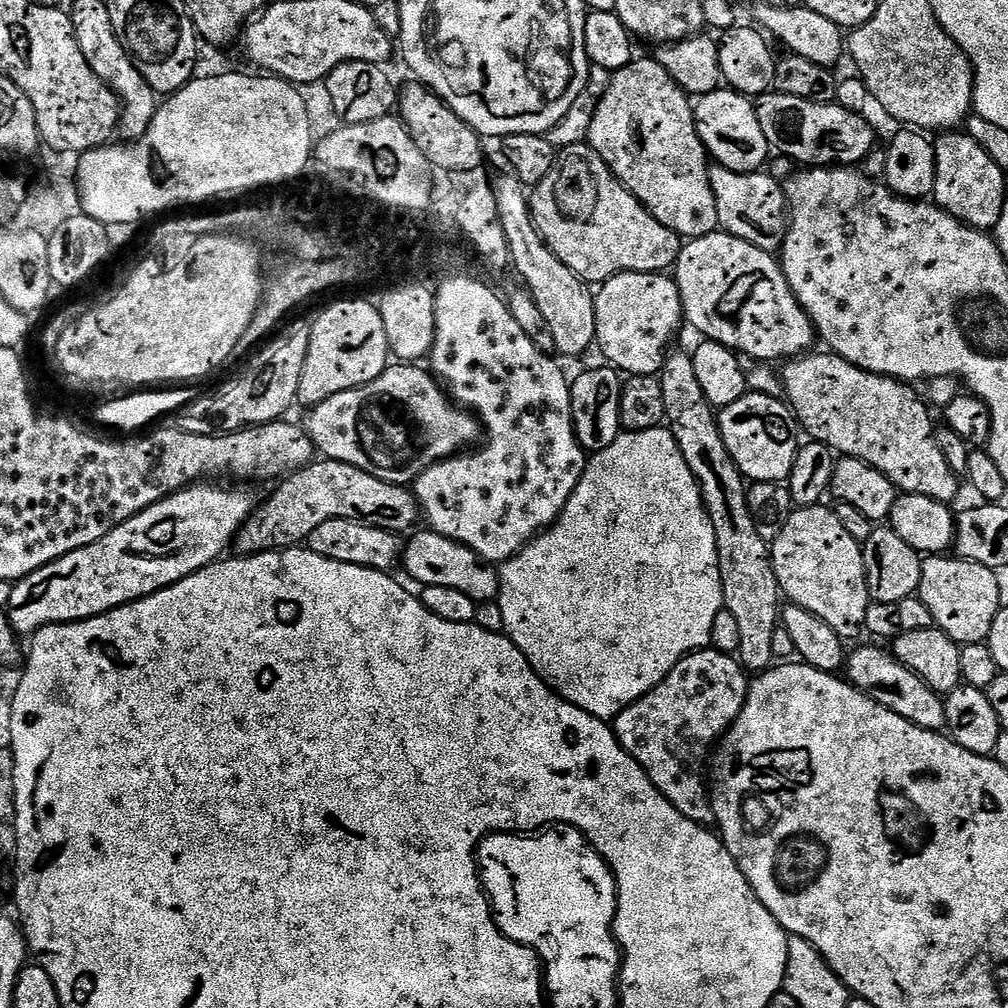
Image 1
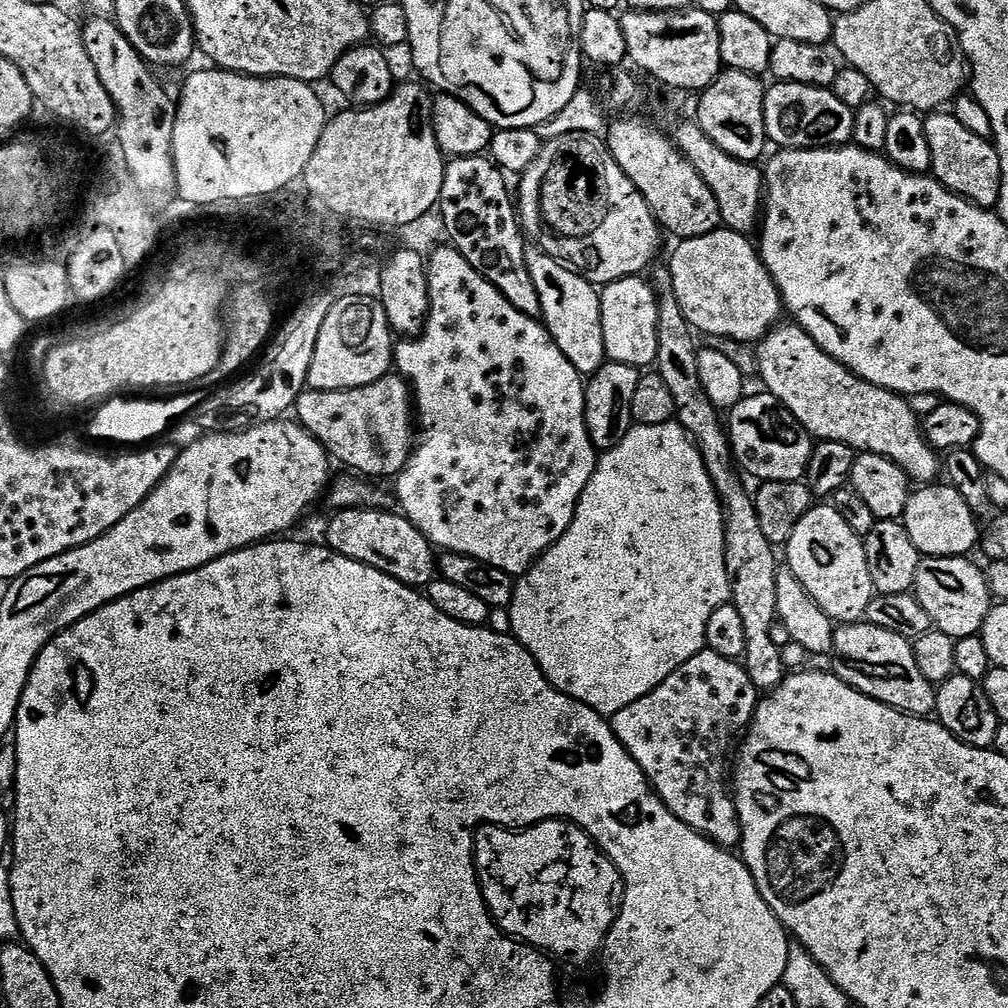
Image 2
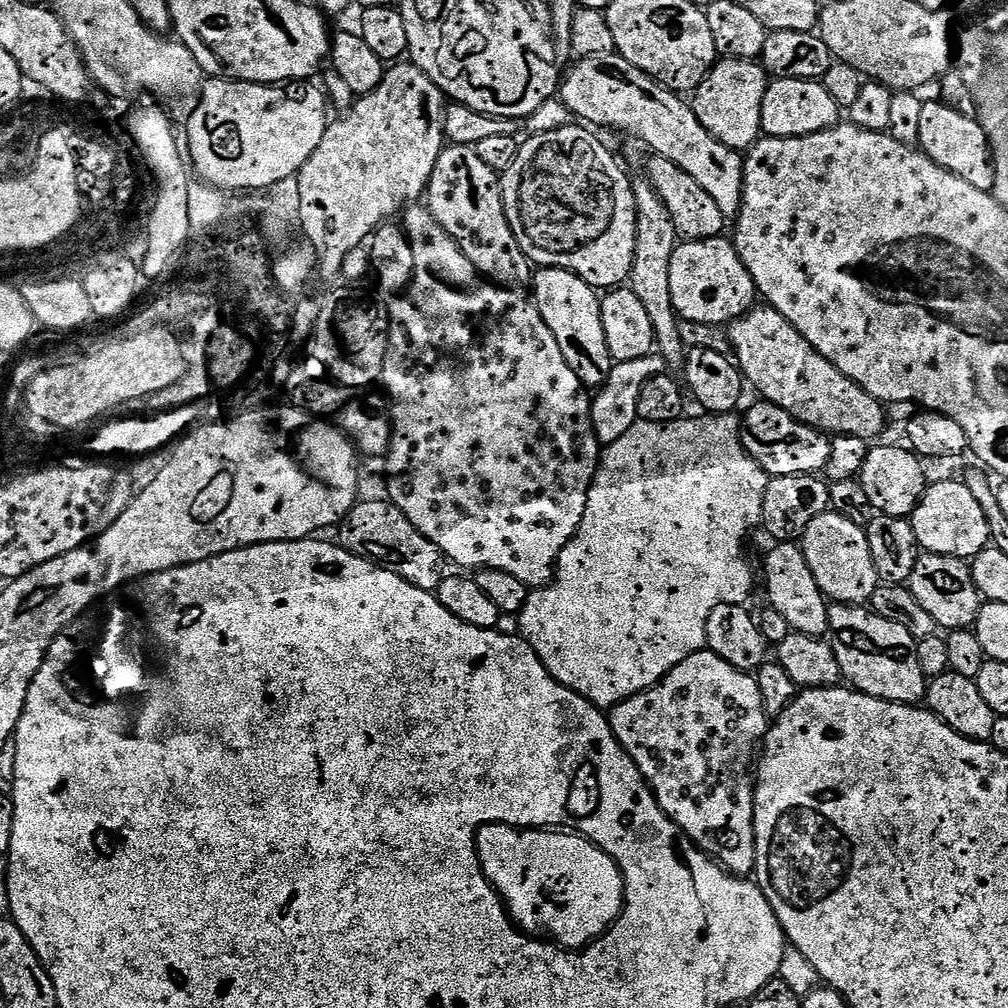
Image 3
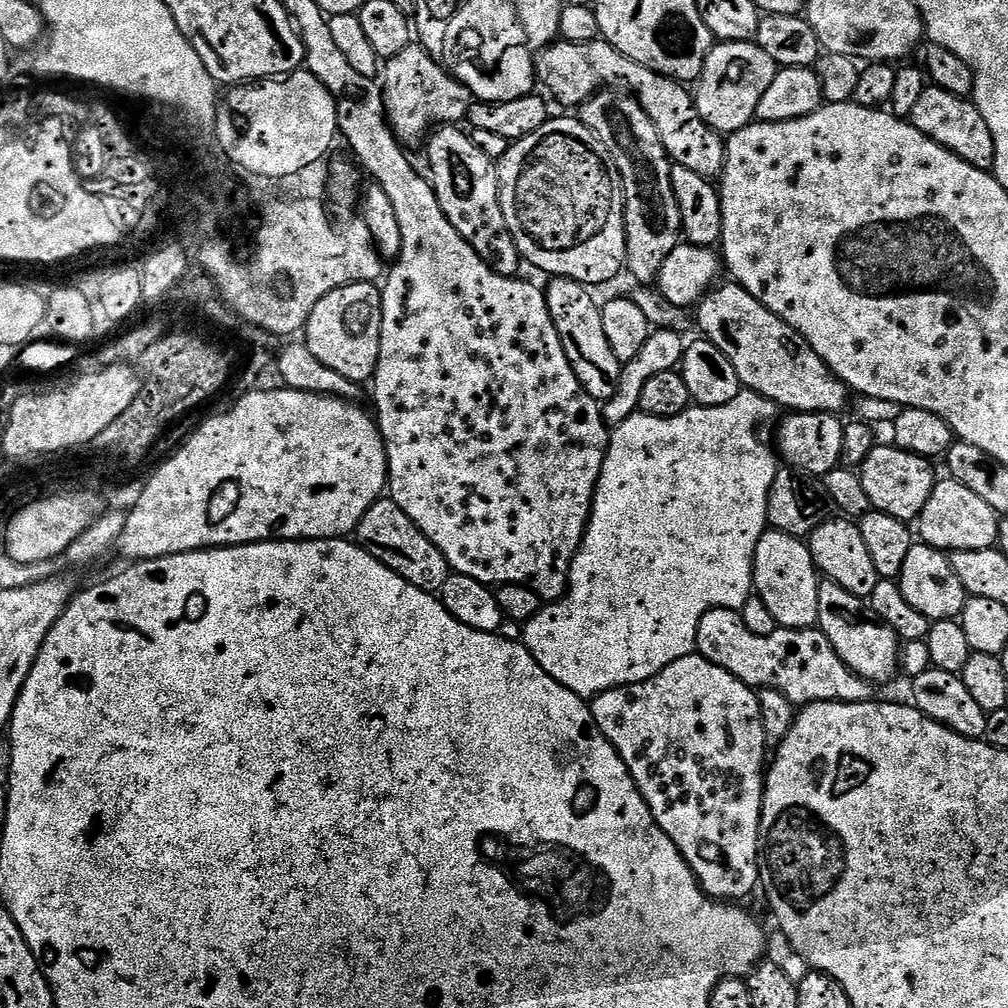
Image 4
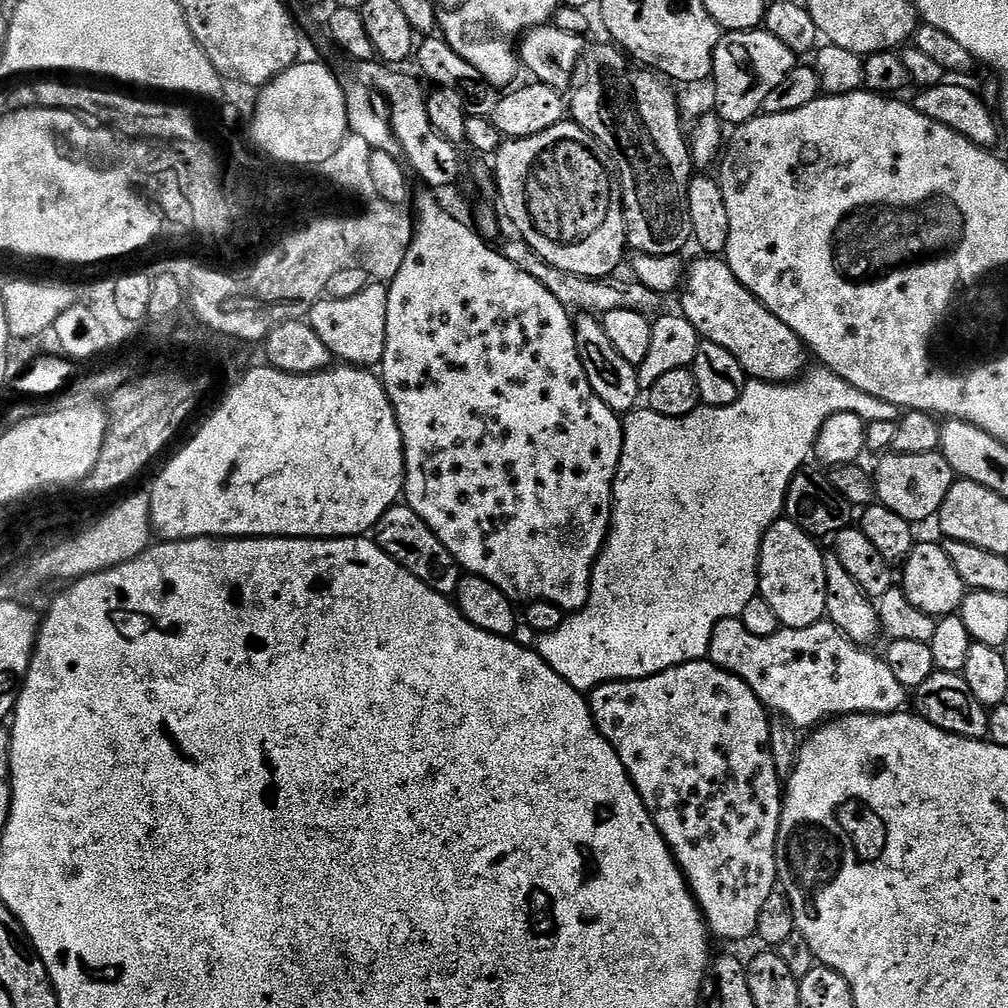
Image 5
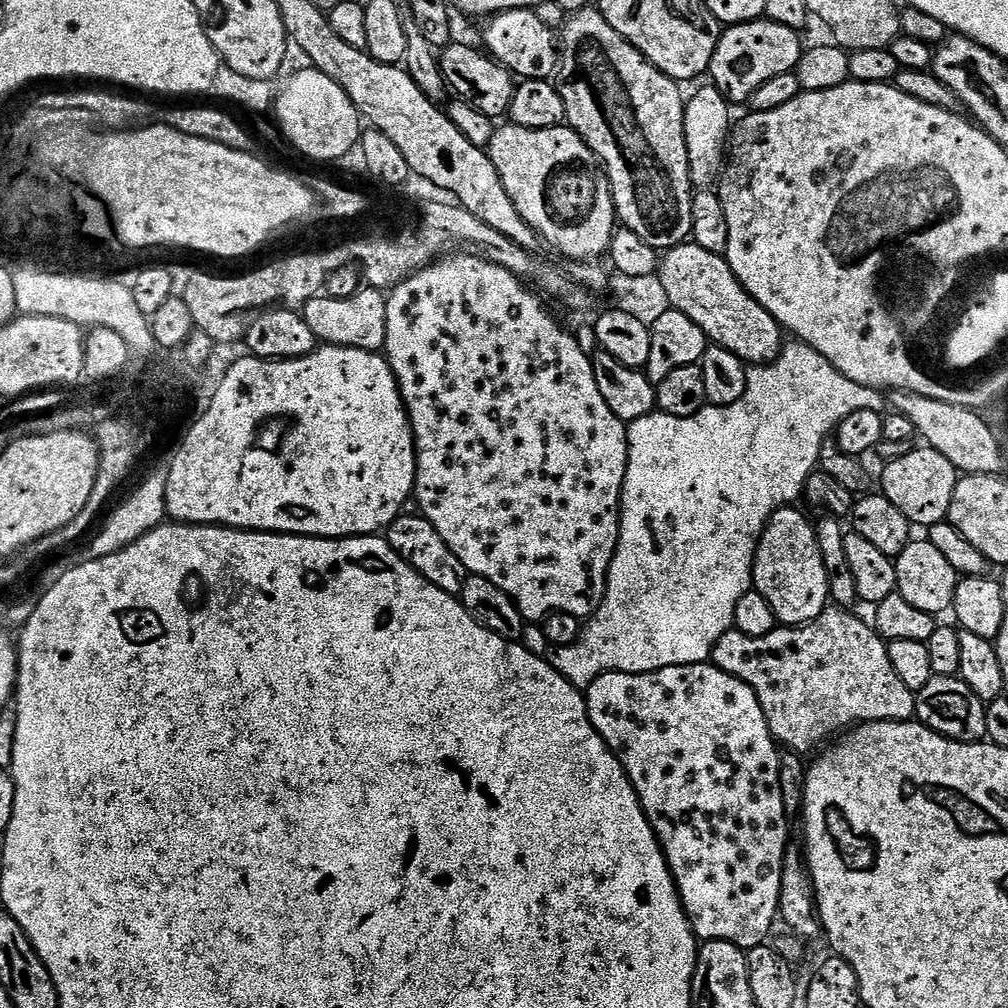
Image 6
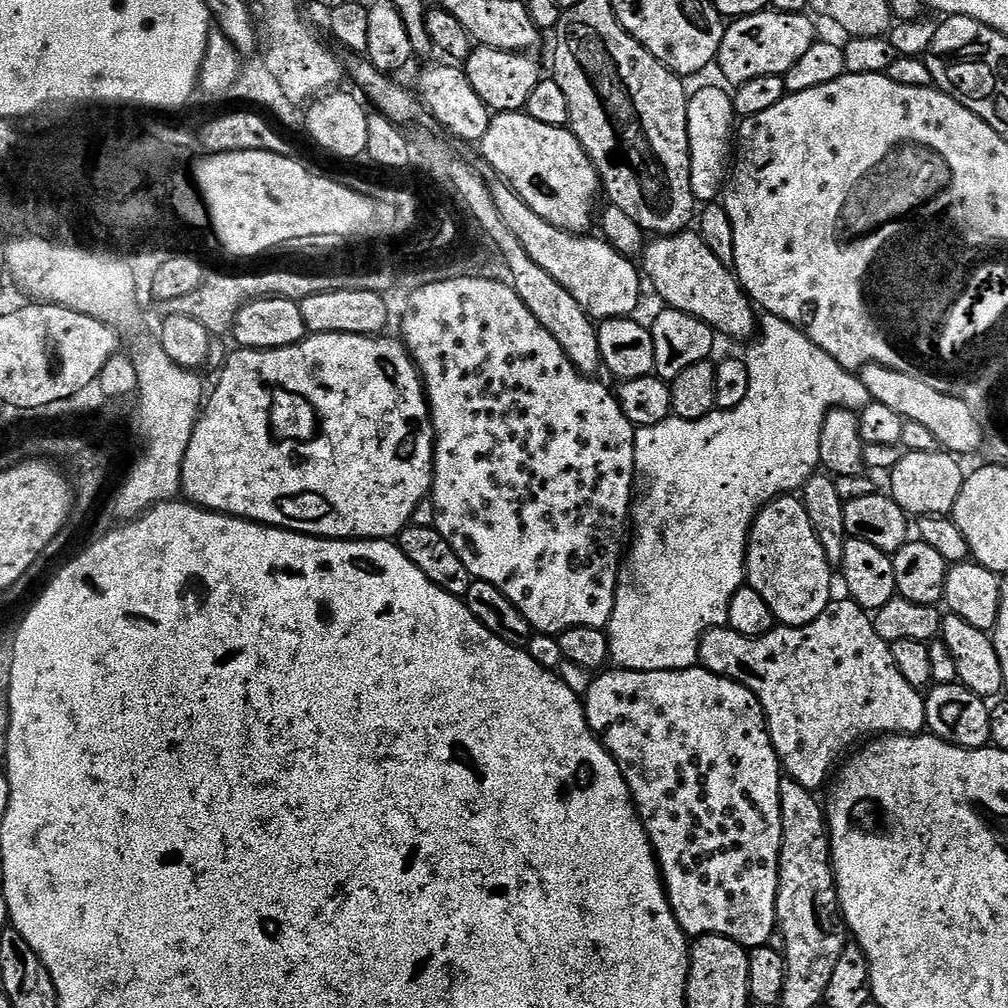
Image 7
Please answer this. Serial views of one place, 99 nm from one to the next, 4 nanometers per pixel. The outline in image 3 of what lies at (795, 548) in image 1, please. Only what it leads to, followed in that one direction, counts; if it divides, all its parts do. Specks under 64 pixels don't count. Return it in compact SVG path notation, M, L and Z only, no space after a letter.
M829 510L823 512L810 526L806 526L802 537L804 557L814 574L814 582L829 601L849 606L864 606L871 601L874 590L882 581L870 554L868 533L842 514Z

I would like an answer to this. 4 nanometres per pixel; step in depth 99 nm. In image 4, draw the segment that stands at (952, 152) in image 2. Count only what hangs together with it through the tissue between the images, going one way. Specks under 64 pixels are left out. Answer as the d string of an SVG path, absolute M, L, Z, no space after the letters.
M935 86L925 87L922 98L912 111L910 122L944 148L958 154L964 161L979 169L991 171L996 163L996 143L990 126L982 117L975 101L942 90Z

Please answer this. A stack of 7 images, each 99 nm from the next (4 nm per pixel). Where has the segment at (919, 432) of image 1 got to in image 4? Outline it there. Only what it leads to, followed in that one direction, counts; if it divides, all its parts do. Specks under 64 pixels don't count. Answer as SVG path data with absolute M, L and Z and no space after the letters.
M721 283L700 301L694 312L694 319L699 331L704 331L701 332L703 339L718 346L718 350L722 350L722 354L726 354L726 358L734 362L734 370L738 370L741 385L747 391L757 392L759 396L773 400L781 409L788 408L784 410L791 410L793 413L843 413L843 408L848 404L850 389L843 380L838 379L835 372L829 370L828 363L814 351L810 342L806 342L806 338L798 334L798 330L794 330L782 318L775 316L765 304L754 299L739 284L727 283Z

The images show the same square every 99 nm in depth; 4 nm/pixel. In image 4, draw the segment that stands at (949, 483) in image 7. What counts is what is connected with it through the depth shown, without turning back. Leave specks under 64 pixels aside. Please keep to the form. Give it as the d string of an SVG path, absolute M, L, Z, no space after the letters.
M877 446L876 449L859 465L858 475L862 487L877 512L885 512L894 518L905 522L915 521L922 514L932 491L936 489L938 475L934 469L933 461L925 460L922 456L915 456L902 449L889 446Z

